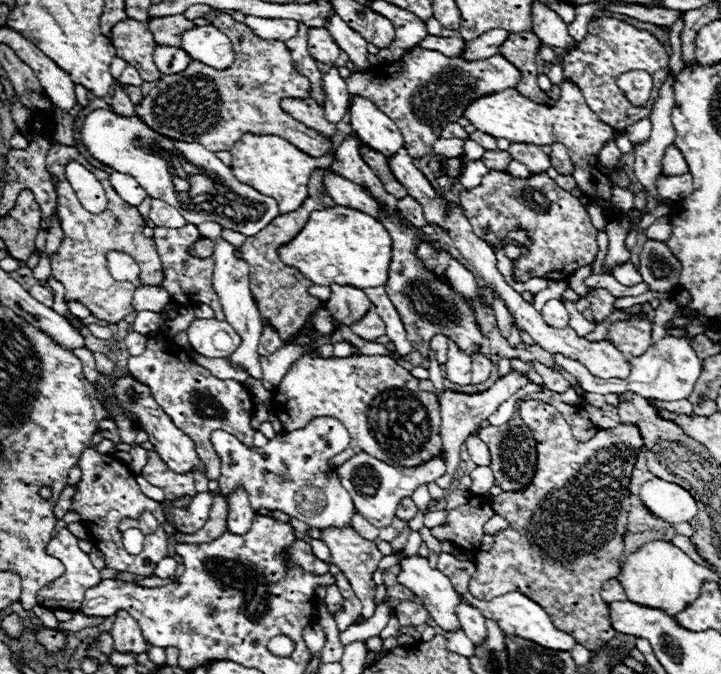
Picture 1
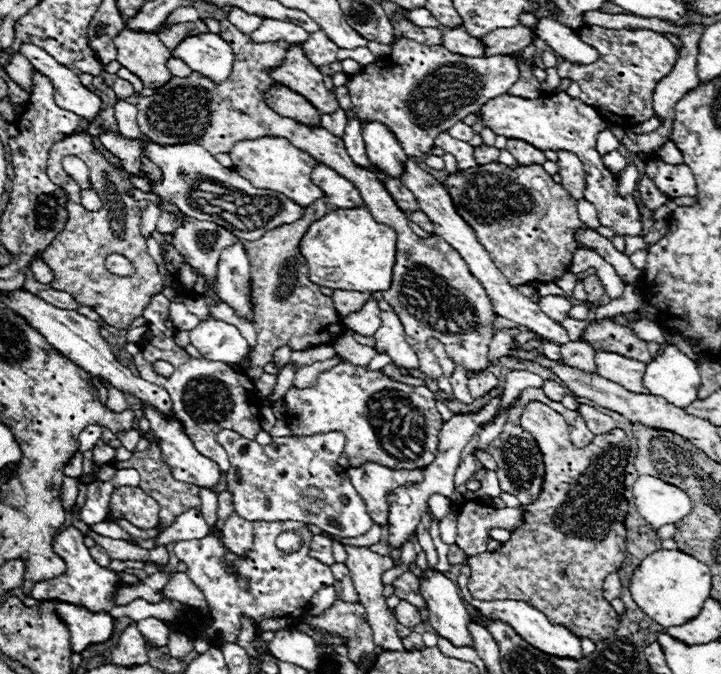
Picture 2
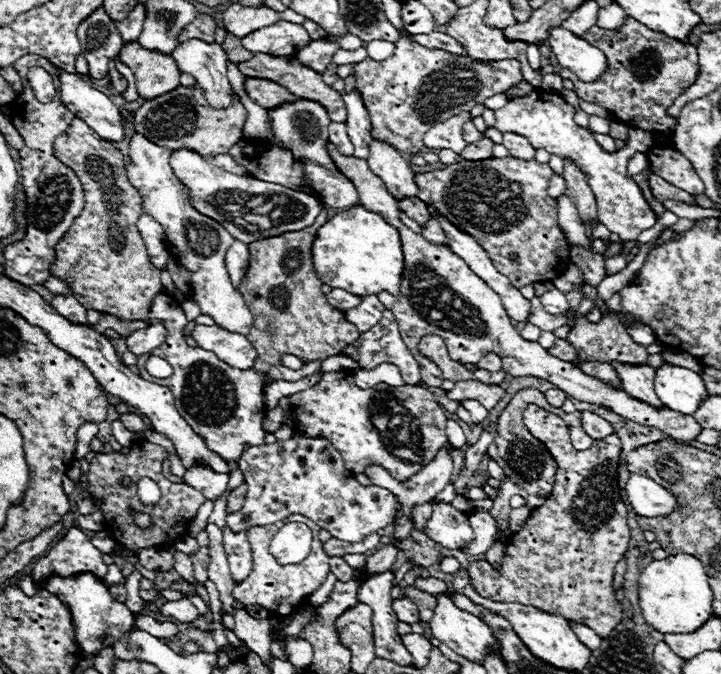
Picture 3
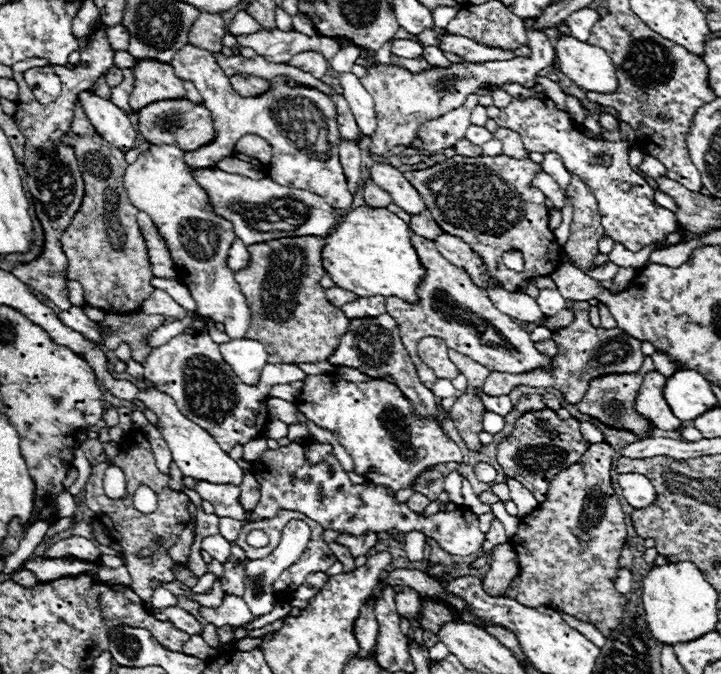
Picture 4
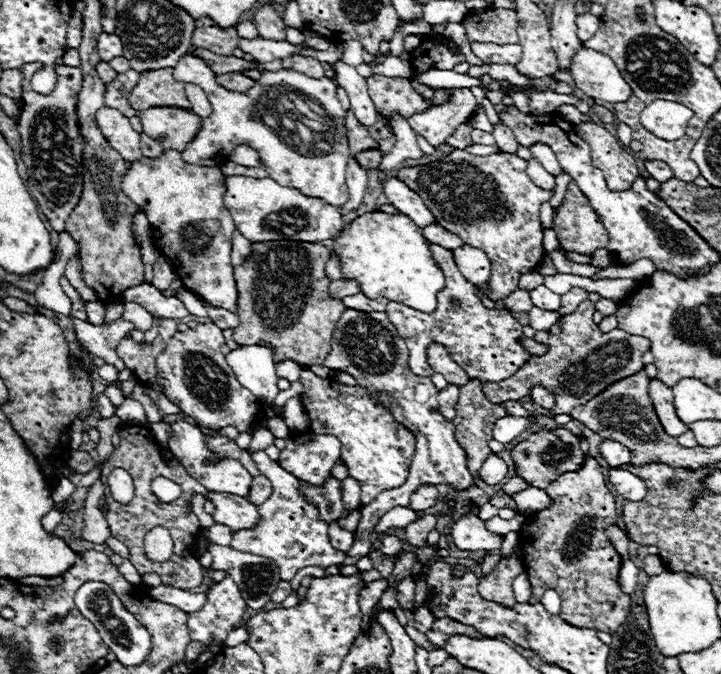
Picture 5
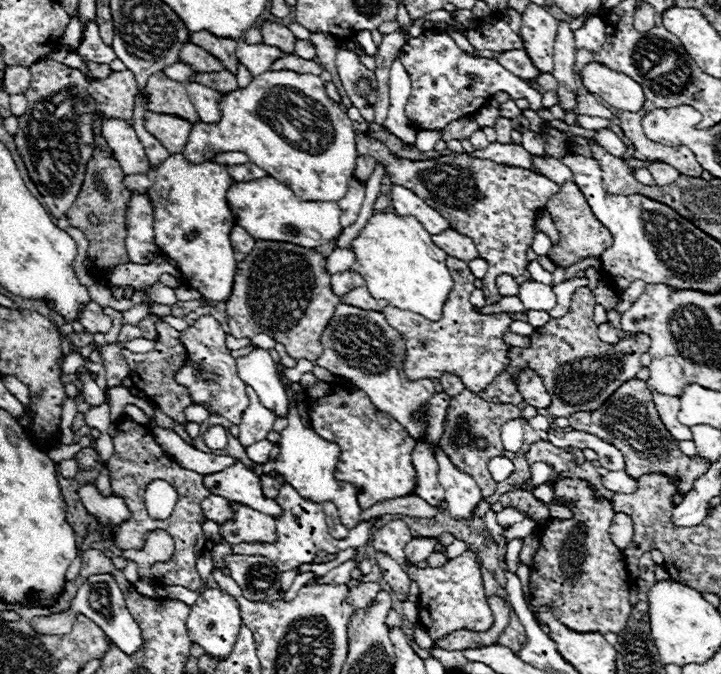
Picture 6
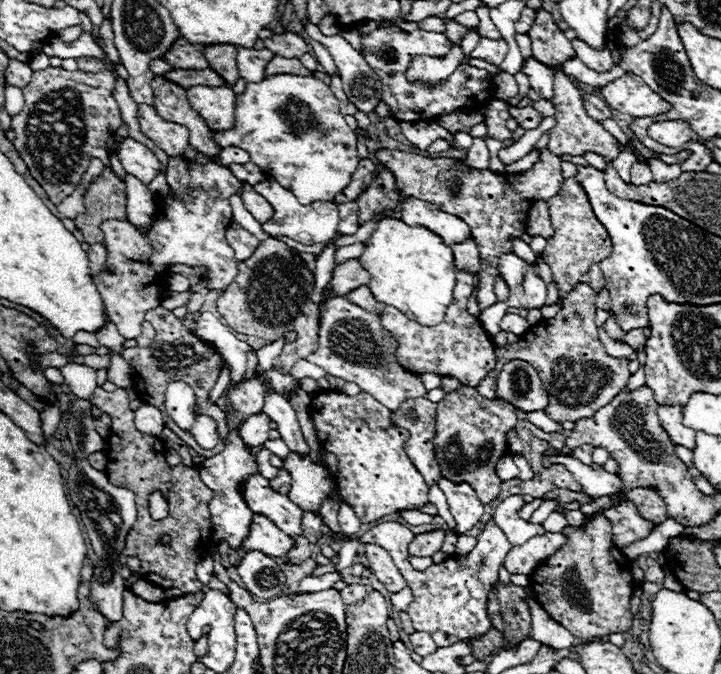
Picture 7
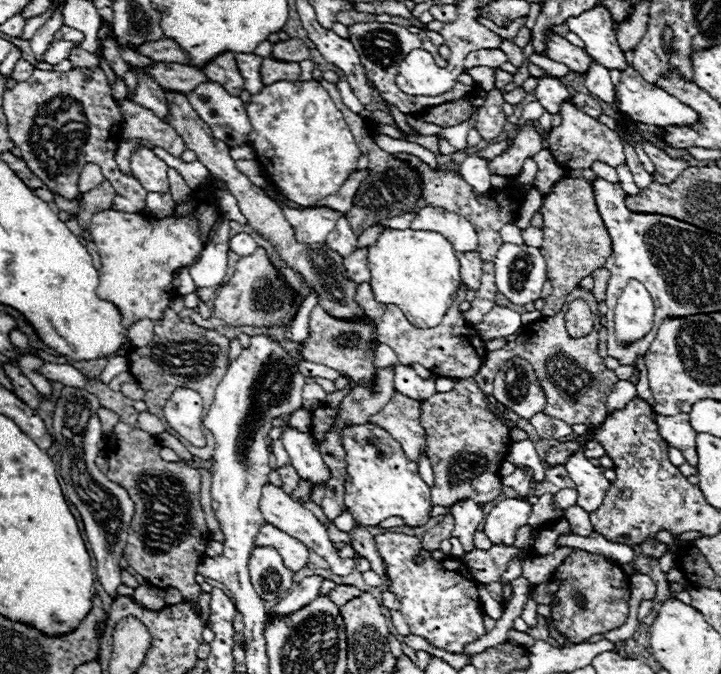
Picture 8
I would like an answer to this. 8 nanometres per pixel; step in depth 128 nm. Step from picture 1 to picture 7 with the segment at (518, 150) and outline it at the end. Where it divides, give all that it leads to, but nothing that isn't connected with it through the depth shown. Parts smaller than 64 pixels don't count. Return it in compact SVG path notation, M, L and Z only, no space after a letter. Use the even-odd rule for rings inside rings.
M490 100L484 106L484 116L486 116L486 124L488 124L488 136L496 138L496 140L510 140L512 132L506 128L506 122L510 118L508 114L508 102L502 100Z

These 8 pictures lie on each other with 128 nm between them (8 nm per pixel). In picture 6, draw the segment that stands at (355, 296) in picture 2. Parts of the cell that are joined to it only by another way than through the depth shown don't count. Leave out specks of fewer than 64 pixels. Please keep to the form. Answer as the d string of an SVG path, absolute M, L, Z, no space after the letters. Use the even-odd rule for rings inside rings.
M348 270L342 274L334 274L330 280L330 286L332 286L332 292L336 292L336 296L344 296L346 292L350 292L354 288L364 286L364 278L358 272Z

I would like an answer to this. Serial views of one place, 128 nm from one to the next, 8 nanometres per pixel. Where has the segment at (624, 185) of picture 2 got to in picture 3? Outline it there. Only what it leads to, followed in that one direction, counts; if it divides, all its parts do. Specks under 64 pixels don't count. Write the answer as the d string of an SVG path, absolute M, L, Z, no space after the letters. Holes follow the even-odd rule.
M634 154L632 156L632 160L628 162L628 176L632 178L632 176L636 176L636 174L640 174L640 172L644 172L644 168L648 166L648 158L646 158L646 154Z

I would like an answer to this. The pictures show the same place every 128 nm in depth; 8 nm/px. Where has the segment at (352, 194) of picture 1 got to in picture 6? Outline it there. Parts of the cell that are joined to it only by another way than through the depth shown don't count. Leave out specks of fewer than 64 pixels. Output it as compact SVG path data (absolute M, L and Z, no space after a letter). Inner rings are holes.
M176 62L176 64L172 64L172 68L166 68L164 74L168 74L168 76L170 76L172 80L176 80L176 82L190 82L192 76L196 74L196 70L190 68L188 64ZM268 70L256 76L246 88L222 96L218 104L222 112L220 122L194 124L182 156L188 162L202 164L220 152L244 152L252 164L288 184L300 200L338 202L348 192L348 180L354 172L358 156L356 136L350 118L328 98L324 84L320 76L296 74L292 70ZM304 118L312 120L312 128L302 124Z

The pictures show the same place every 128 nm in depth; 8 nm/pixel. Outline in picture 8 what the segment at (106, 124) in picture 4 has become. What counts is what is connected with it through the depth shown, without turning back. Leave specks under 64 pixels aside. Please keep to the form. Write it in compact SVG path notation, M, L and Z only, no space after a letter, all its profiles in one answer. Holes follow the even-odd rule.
M136 148L130 156L132 176L140 180L142 188L148 192L166 192L168 190L168 176L166 176L166 162L160 160L148 148Z

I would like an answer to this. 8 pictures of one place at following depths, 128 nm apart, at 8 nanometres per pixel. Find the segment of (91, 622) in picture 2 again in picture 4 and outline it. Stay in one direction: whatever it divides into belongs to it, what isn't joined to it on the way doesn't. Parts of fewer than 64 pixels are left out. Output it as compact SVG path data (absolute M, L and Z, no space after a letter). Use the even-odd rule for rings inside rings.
M36 558L36 560L28 562L26 568L36 574L38 582L52 582L52 580L64 578L64 576L76 578L76 576L88 574L88 572L98 580L98 566L96 564L84 564L80 560L44 560L44 558Z

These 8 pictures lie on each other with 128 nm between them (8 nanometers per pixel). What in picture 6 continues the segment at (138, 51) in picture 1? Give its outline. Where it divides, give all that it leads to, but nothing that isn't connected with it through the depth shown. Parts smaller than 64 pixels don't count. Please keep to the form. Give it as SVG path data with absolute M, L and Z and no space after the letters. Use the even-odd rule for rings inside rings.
M164 72L152 74L142 88L142 94L148 98L146 110L160 112L160 114L174 114L180 116L192 124L196 124L200 118L186 94L184 84L170 80Z

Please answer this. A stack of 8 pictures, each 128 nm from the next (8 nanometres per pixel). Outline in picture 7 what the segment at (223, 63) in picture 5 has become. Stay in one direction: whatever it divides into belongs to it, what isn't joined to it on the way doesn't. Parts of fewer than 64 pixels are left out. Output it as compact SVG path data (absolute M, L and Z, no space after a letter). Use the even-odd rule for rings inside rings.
M184 38L176 40L176 46L172 46L172 52L168 52L164 60L174 68L208 68L210 66L204 54L198 50L198 46L186 42Z

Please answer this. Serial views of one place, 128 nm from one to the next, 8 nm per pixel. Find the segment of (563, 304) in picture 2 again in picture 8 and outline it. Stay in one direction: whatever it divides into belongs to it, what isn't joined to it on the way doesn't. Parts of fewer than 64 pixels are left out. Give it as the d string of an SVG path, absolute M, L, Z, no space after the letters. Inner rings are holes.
M502 244L494 266L496 286L512 304L524 306L540 298L546 280L546 262L538 248Z

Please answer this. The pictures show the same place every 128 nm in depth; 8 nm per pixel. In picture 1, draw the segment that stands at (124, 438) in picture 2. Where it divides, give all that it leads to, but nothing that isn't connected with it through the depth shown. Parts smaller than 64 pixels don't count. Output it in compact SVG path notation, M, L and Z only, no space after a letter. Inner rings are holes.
M132 444L130 454L132 454L132 462L130 462L132 472L134 472L134 474L142 474L142 468L144 468L144 466L146 466L146 462L148 462L148 452L146 452L144 448L140 448L140 446Z

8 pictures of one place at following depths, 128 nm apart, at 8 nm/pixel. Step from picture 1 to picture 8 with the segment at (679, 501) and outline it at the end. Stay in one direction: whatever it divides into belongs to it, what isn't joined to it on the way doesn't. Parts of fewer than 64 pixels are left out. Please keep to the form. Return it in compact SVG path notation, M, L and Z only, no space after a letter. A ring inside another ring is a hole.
M582 450L572 454L564 466L578 488L578 502L576 504L582 506L586 512L596 510L602 504L606 492L612 484L610 480L604 478L602 468L590 464L590 460L584 458Z

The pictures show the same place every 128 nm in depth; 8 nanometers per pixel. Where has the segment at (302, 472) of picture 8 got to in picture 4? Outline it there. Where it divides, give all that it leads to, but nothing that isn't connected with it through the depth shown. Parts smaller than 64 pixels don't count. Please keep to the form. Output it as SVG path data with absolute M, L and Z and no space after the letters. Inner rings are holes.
M248 338L228 340L228 342L220 344L220 354L232 366L236 376L240 376L240 380L244 380L246 384L258 382L258 376L268 358L264 346L260 342L248 340ZM296 382L292 386L272 386L270 398L282 398L288 402L296 402L296 396L300 396L302 388L304 388L304 382Z

